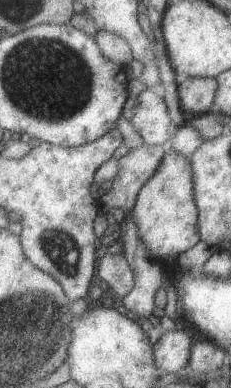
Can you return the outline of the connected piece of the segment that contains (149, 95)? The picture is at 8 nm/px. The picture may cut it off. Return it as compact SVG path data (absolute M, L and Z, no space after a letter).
M147 88L140 93L137 113L131 123L149 145L168 146L176 131L161 89Z

